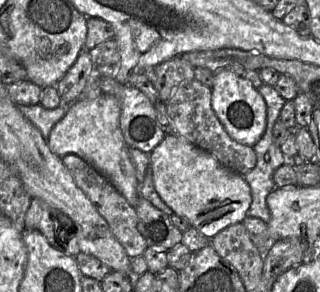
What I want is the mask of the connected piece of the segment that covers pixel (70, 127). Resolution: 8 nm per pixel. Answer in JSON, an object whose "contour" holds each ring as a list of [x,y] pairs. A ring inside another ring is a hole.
{"contour":[[[103,94],[96,99],[77,99],[69,105],[64,117],[58,121],[46,138],[50,150],[62,157],[74,154],[81,157],[103,174],[136,207],[139,199],[139,184],[136,168],[128,152],[120,127],[121,107],[119,100],[111,94]]]}

